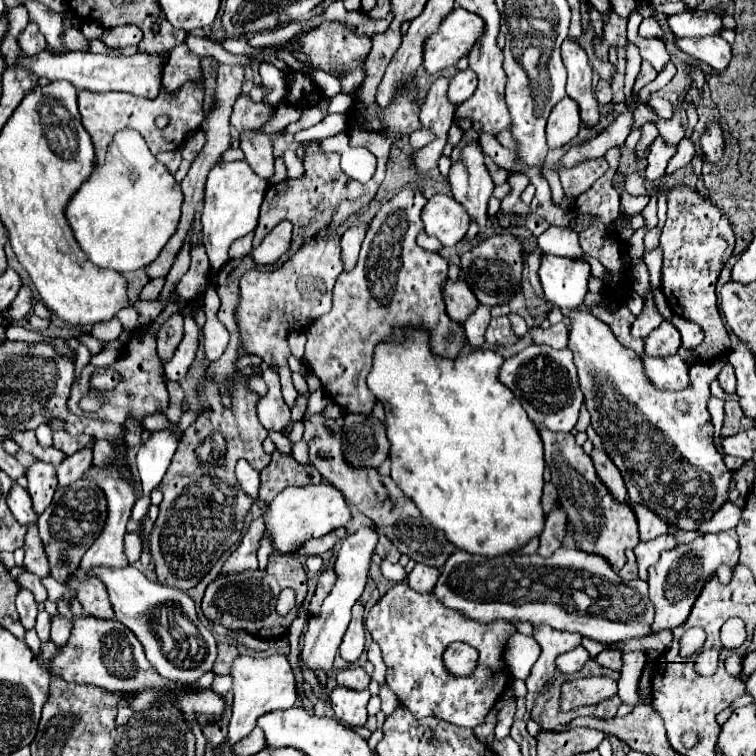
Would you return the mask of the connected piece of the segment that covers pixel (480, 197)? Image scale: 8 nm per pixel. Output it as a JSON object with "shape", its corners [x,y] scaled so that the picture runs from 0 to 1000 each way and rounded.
{"shape":[[[634,185],[618,188],[607,212],[597,217],[594,243],[599,262],[618,278],[618,283],[642,302],[644,265],[652,257],[652,238],[639,214],[639,196]]]}

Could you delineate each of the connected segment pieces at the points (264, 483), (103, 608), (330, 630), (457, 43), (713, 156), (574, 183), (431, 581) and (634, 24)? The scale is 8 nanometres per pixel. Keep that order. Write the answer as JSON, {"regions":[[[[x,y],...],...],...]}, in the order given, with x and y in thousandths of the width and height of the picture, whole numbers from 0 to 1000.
{"regions":[[[[361,598],[358,614],[345,622],[343,661],[356,667],[380,643],[406,643],[422,638],[425,630],[417,616],[398,616],[388,608],[388,603],[372,603],[369,598]]],[[[94,762],[91,767],[86,767],[86,775],[102,786],[102,794],[110,802],[112,812],[134,817],[134,820],[149,817],[149,804],[144,799],[142,780],[131,767],[126,765],[104,767],[102,762]]],[[[488,696],[488,698],[478,698],[472,701],[470,706],[462,706],[459,712],[454,712],[451,717],[451,725],[446,730],[446,743],[443,743],[443,757],[446,757],[446,770],[443,770],[443,778],[438,780],[438,786],[430,791],[427,796],[427,804],[425,804],[425,812],[422,815],[411,815],[409,823],[406,823],[406,836],[403,836],[403,854],[401,854],[401,862],[398,862],[398,870],[403,876],[403,881],[409,886],[417,886],[417,884],[427,884],[430,889],[438,886],[440,881],[440,870],[448,860],[448,852],[451,852],[451,844],[459,833],[459,825],[464,820],[464,804],[467,799],[478,791],[480,780],[483,780],[483,772],[485,772],[485,754],[488,754],[488,746],[491,746],[491,735],[493,730],[499,730],[507,741],[515,741],[515,743],[528,743],[528,728],[515,717],[512,709],[507,709],[507,704],[501,704],[501,717],[499,717],[499,698]]],[[[602,8],[560,58],[560,87],[565,98],[602,87],[612,71],[620,71],[639,45],[639,26]]],[[[946,161],[935,169],[935,175],[927,180],[927,196],[938,198],[938,214],[946,217],[956,206],[956,183],[954,183],[954,167]]],[[[790,209],[790,212],[776,212],[761,222],[753,225],[742,225],[742,246],[747,251],[750,262],[763,262],[766,257],[771,257],[776,249],[782,249],[782,243],[795,235],[803,225],[803,214],[800,209]]],[[[549,746],[546,757],[538,762],[538,772],[549,780],[549,783],[560,783],[567,786],[570,778],[575,775],[575,767],[581,765],[581,754],[562,749],[562,746]]],[[[837,16],[832,21],[832,32],[829,32],[829,53],[837,56],[845,69],[848,69],[848,77],[856,79],[869,95],[874,95],[880,90],[880,85],[885,82],[885,71],[880,66],[880,58],[874,53],[851,53],[845,45],[843,45],[843,37],[848,32],[848,19]]]]}

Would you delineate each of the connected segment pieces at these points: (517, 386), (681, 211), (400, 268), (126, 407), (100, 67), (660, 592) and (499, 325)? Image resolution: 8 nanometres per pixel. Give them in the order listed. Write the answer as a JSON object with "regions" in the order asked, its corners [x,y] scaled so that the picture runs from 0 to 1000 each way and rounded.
{"regions":[[[[697,458],[687,468],[679,468],[668,476],[660,500],[697,542],[702,558],[721,561],[726,569],[737,571],[755,571],[761,566],[771,534],[771,521],[766,516],[755,463],[750,460],[731,463],[726,458]]],[[[898,243],[880,254],[882,259],[882,291],[874,307],[874,328],[877,328],[877,376],[874,384],[885,399],[885,407],[914,426],[922,426],[933,437],[933,450],[919,463],[910,464],[905,459],[897,468],[914,485],[923,479],[938,481],[948,476],[954,468],[967,463],[964,439],[951,418],[946,376],[954,362],[959,347],[970,336],[972,310],[964,288],[935,262],[930,262],[922,251]]],[[[530,251],[525,259],[520,259],[512,270],[504,272],[499,286],[488,296],[488,307],[478,323],[475,344],[464,360],[451,360],[440,384],[440,407],[435,415],[427,415],[417,429],[406,434],[406,458],[403,458],[403,479],[409,481],[409,489],[425,503],[427,516],[435,521],[440,532],[446,532],[456,545],[467,548],[491,548],[493,534],[499,532],[491,521],[483,500],[491,489],[493,463],[501,452],[522,444],[530,439],[536,429],[549,431],[560,429],[570,439],[570,458],[575,468],[591,468],[594,474],[602,474],[618,455],[615,439],[610,429],[602,429],[586,402],[583,381],[591,370],[591,344],[583,341],[578,333],[565,333],[557,325],[552,325],[549,315],[560,304],[557,294],[557,278],[562,272],[565,262],[554,251]]],[[[224,402],[213,418],[208,423],[202,423],[202,439],[200,442],[192,442],[192,439],[179,439],[173,452],[168,455],[160,476],[152,476],[146,489],[157,492],[160,495],[160,503],[157,508],[149,513],[146,519],[139,521],[139,532],[128,545],[115,545],[104,540],[104,529],[110,526],[118,516],[119,505],[118,500],[123,492],[127,492],[127,484],[120,480],[115,481],[107,491],[104,503],[97,508],[97,519],[94,519],[94,526],[91,526],[91,542],[102,550],[115,550],[115,553],[136,553],[136,556],[144,556],[144,558],[152,558],[152,561],[163,561],[168,556],[168,550],[176,550],[181,556],[187,556],[189,550],[194,548],[202,548],[202,545],[216,545],[221,542],[224,537],[224,521],[221,521],[221,513],[218,513],[218,505],[216,505],[216,484],[213,484],[213,476],[205,466],[205,437],[216,429],[216,423],[221,423],[229,413],[234,413],[237,407],[231,402]]],[[[22,8],[9,13],[12,19],[12,42],[9,50],[4,53],[4,74],[9,87],[17,87],[20,82],[38,95],[46,95],[49,101],[60,101],[67,108],[73,106],[89,106],[94,108],[102,119],[120,119],[120,122],[171,122],[179,127],[189,130],[205,130],[210,127],[210,114],[213,114],[213,95],[216,95],[216,74],[210,71],[194,71],[194,69],[181,69],[173,77],[165,74],[142,74],[142,71],[120,71],[120,69],[89,69],[89,71],[67,71],[65,66],[52,69],[49,74],[33,74],[28,63],[22,61],[22,48],[25,42],[36,34],[38,20],[36,11]]],[[[970,701],[951,704],[951,706],[933,706],[927,712],[919,712],[917,720],[896,720],[890,728],[882,728],[872,735],[872,741],[864,746],[858,757],[858,788],[866,799],[866,823],[864,833],[890,833],[893,828],[903,825],[930,780],[933,770],[948,757],[954,746],[972,749],[978,741],[978,722],[975,709]]],[[[660,418],[660,421],[649,421],[649,429],[642,439],[642,450],[644,455],[655,458],[655,455],[665,455],[665,458],[676,458],[681,452],[687,452],[687,447],[679,442],[676,437],[676,426],[671,418]]]]}

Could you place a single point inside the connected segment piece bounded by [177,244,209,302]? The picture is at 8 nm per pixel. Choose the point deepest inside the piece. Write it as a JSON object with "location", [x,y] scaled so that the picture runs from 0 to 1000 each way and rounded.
{"location":[258,370]}

